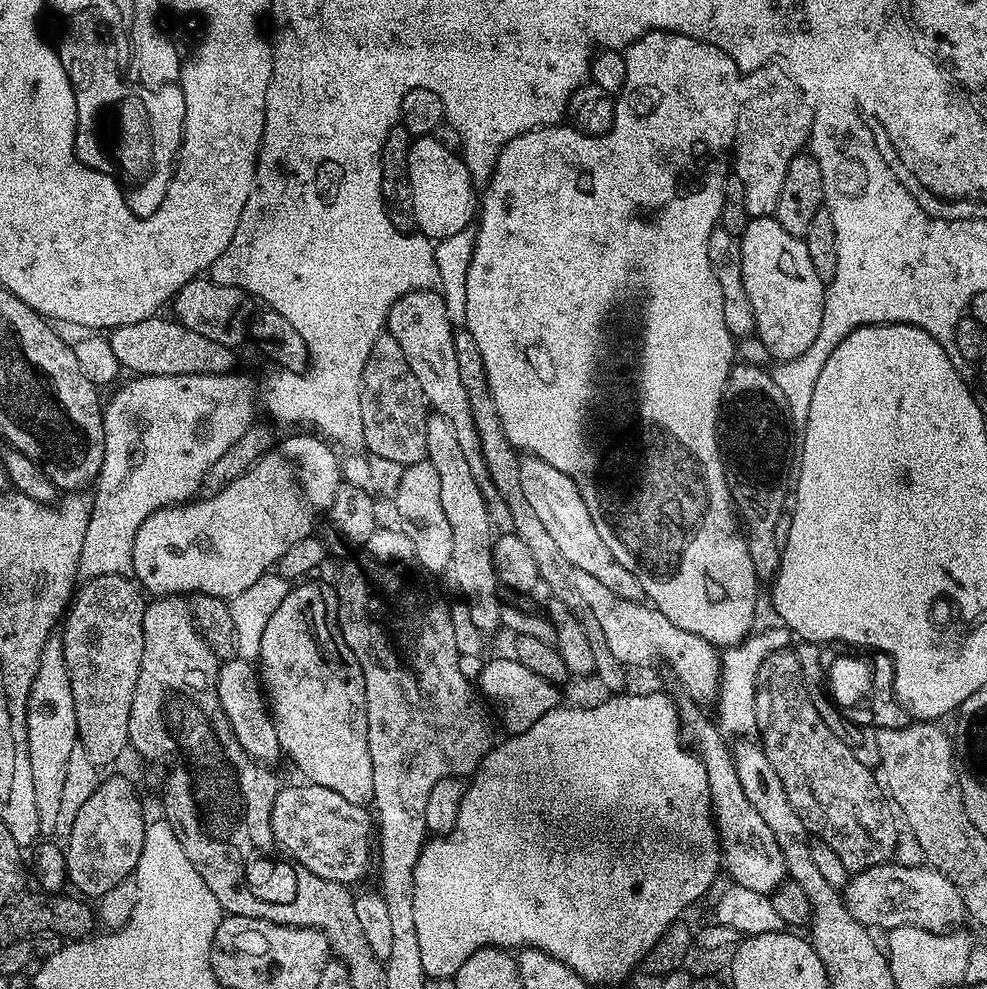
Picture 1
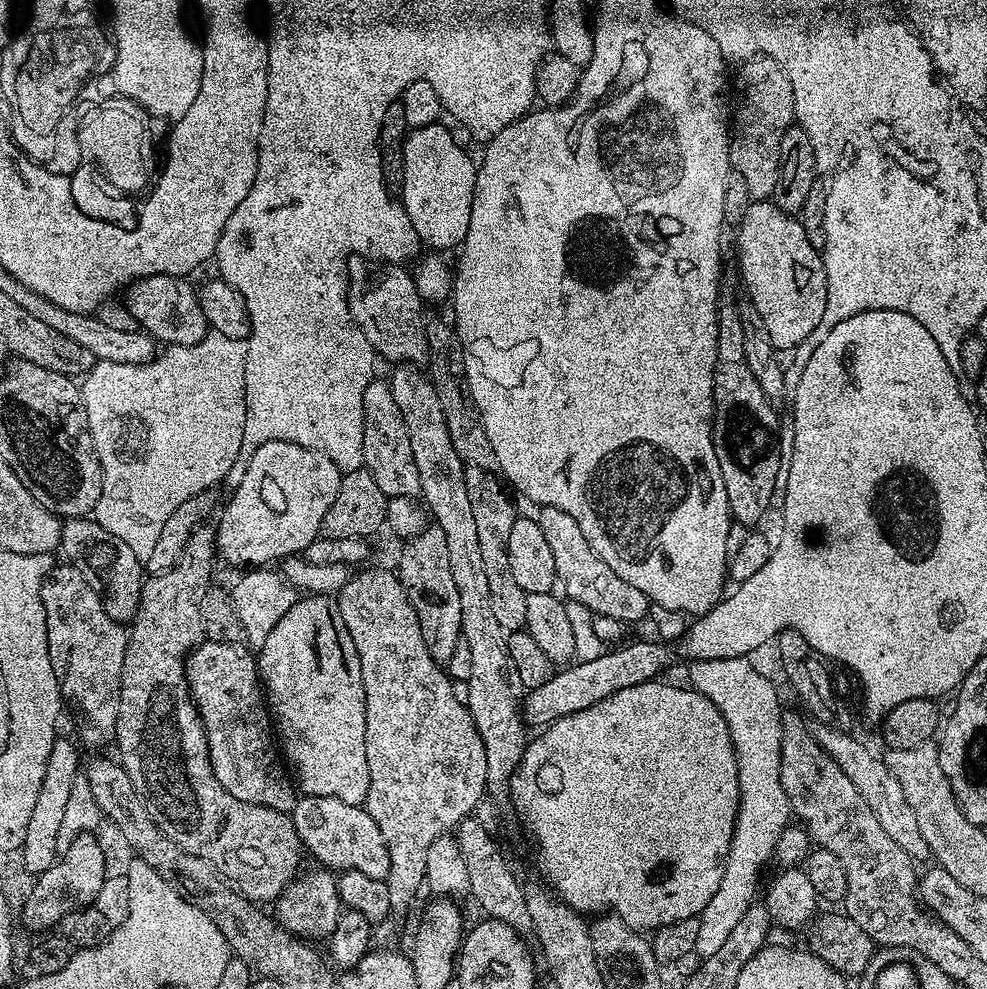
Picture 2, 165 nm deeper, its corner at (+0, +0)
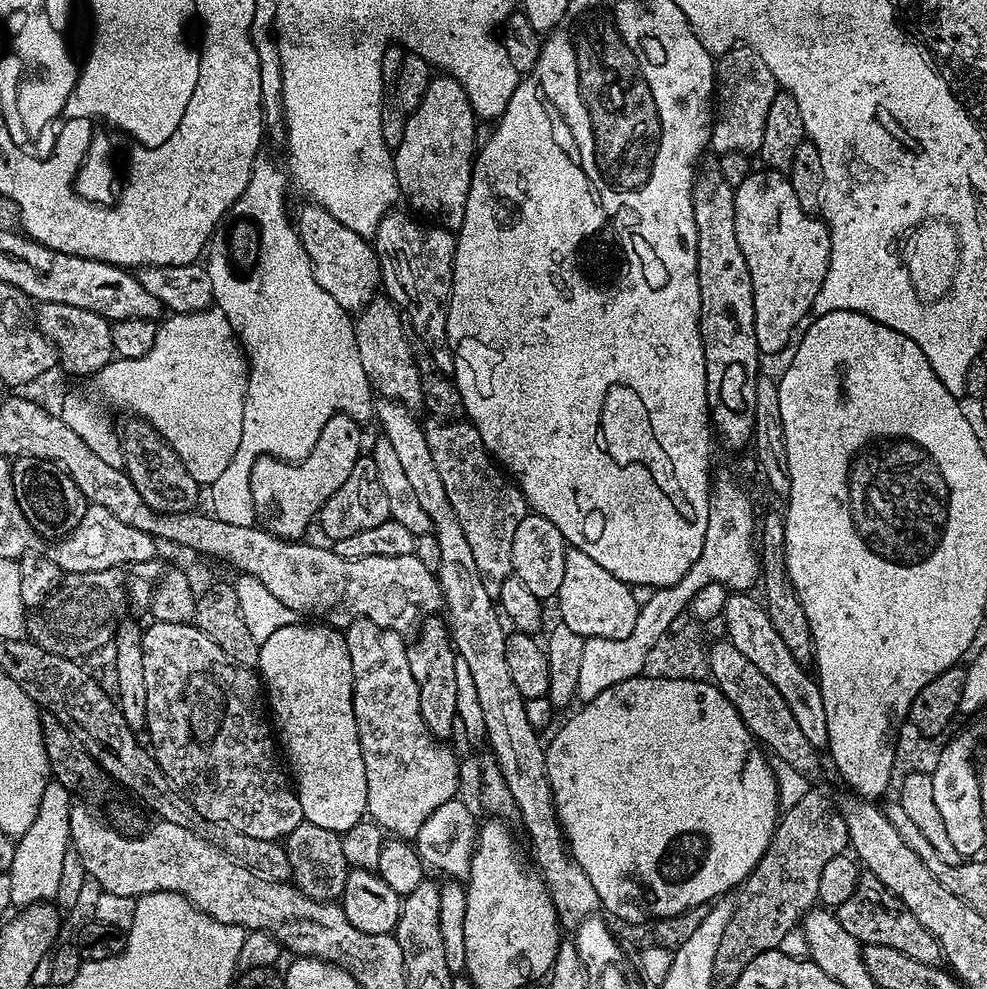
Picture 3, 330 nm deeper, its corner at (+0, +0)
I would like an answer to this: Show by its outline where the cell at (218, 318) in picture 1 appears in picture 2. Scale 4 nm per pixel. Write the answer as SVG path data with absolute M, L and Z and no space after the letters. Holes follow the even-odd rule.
M141 276L123 289L122 306L137 319L139 327L164 346L194 346L210 329L202 314L199 291L183 276Z

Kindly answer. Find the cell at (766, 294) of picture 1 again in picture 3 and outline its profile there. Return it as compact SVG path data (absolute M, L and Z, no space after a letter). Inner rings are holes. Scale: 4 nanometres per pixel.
M752 170L745 181L735 187L734 230L738 234L738 246L742 246L742 258L746 258L746 266L750 270L754 290L754 334L761 353L768 357L793 343L798 329L805 323L804 315L812 312L814 298L818 298L818 290L822 290L822 282L826 278L832 247L827 224L802 210L787 175L771 170L759 171Z

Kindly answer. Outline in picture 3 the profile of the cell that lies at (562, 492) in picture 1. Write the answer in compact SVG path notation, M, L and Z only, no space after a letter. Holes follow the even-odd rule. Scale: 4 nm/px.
M569 547L566 554L566 571L562 574L562 586L558 593L560 600L559 619L574 634L582 637L622 639L634 630L638 622L640 605L634 602L631 587L623 584L610 570L602 570L590 554Z

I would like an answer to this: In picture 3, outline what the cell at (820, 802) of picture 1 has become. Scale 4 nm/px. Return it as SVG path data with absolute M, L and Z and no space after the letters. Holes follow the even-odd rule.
M861 875L854 894L850 894L850 898L846 898L846 902L835 909L835 913L842 927L849 934L854 934L861 945L890 946L890 950L898 950L906 954L906 958L914 958L914 962L941 963L940 947L934 934L930 934L930 930L926 930L926 926L922 926L922 922L918 922L918 918L906 910L904 903L889 888L882 886L882 882L878 882L878 878Z

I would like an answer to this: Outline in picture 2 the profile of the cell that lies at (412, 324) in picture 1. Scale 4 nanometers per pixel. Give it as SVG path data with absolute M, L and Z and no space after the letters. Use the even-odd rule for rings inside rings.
M353 256L348 261L348 309L352 321L366 334L366 342L370 342L377 357L384 359L385 356L400 364L423 365L428 359L426 304L416 293L411 271L399 264L387 265L368 292L368 264L363 256Z

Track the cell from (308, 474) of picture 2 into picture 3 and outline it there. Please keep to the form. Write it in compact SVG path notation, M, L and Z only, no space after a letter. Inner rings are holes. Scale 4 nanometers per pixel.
M346 415L332 416L322 430L312 453L299 462L278 460L275 456L260 456L252 467L250 490L256 508L259 527L281 540L303 537L308 523L317 519L320 507L346 482L354 462L362 454L360 448L361 425Z

